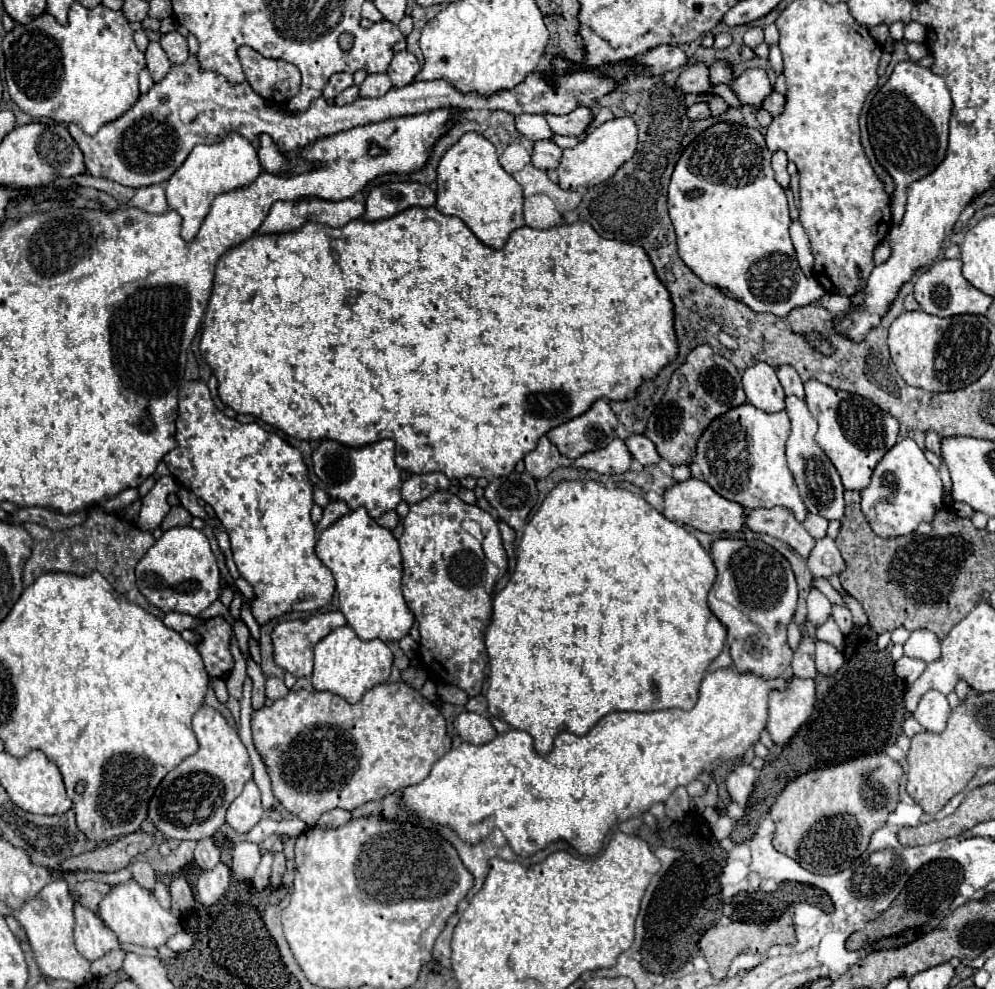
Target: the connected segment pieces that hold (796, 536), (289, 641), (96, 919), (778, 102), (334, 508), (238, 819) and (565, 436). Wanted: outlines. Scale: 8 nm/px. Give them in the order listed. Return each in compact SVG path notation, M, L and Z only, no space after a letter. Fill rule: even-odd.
M771 507L771 509L747 509L749 519L747 527L755 533L771 535L795 551L799 551L805 559L809 557L811 549L815 547L815 539L803 529L801 523L797 523L795 515L789 509L783 507Z
M331 611L331 613L321 613L313 615L309 619L291 619L291 621L281 621L273 631L271 631L271 641L273 641L273 661L277 667L293 673L295 677L309 677L313 671L313 647L327 637L333 629L345 625L345 617L341 611Z
M75 903L75 943L77 951L89 961L103 957L111 949L123 947L115 933L103 925L101 917L95 911L85 909L81 903Z
M771 91L767 97L765 97L765 101L763 101L763 105L761 105L763 109L767 109L773 117L777 117L777 115L781 115L783 113L783 107L785 107L785 97L783 95L779 95L777 91Z
M331 501L325 509L323 509L323 517L321 517L321 521L317 523L317 531L321 533L323 529L327 529L329 525L333 525L339 517L343 517L343 515L347 515L351 509L343 503L343 501Z
M249 781L243 793L229 805L227 823L237 833L249 833L253 825L259 823L261 817L263 817L263 807L261 807L259 787L255 785L255 781Z
M599 399L587 413L551 429L547 437L559 449L561 455L575 461L577 457L589 451L607 447L609 441L613 439L615 427L617 427L615 413L611 411L605 399Z

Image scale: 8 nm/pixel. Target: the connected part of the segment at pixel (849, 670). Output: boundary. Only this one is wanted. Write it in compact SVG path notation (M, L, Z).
M853 627L853 633L845 637L845 665L831 677L815 677L817 701L811 719L783 747L781 755L763 767L751 797L763 797L765 803L775 803L783 787L801 773L885 751L903 733L901 725L911 715L903 703L905 681L895 675L889 649L879 651L877 635L873 639L869 631L871 627Z

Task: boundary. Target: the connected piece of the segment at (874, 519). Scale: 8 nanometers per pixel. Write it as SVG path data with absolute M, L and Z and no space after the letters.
M913 439L897 441L877 463L871 485L861 491L861 511L879 537L901 537L913 533L919 523L931 523L943 507L943 485L939 471L925 459Z

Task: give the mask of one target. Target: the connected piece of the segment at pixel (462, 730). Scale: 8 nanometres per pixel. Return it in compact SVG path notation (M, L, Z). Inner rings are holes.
M463 711L455 719L453 725L455 725L461 741L471 743L471 745L485 745L485 743L493 741L495 735L497 735L489 717L479 715L479 713L471 713L471 711Z

